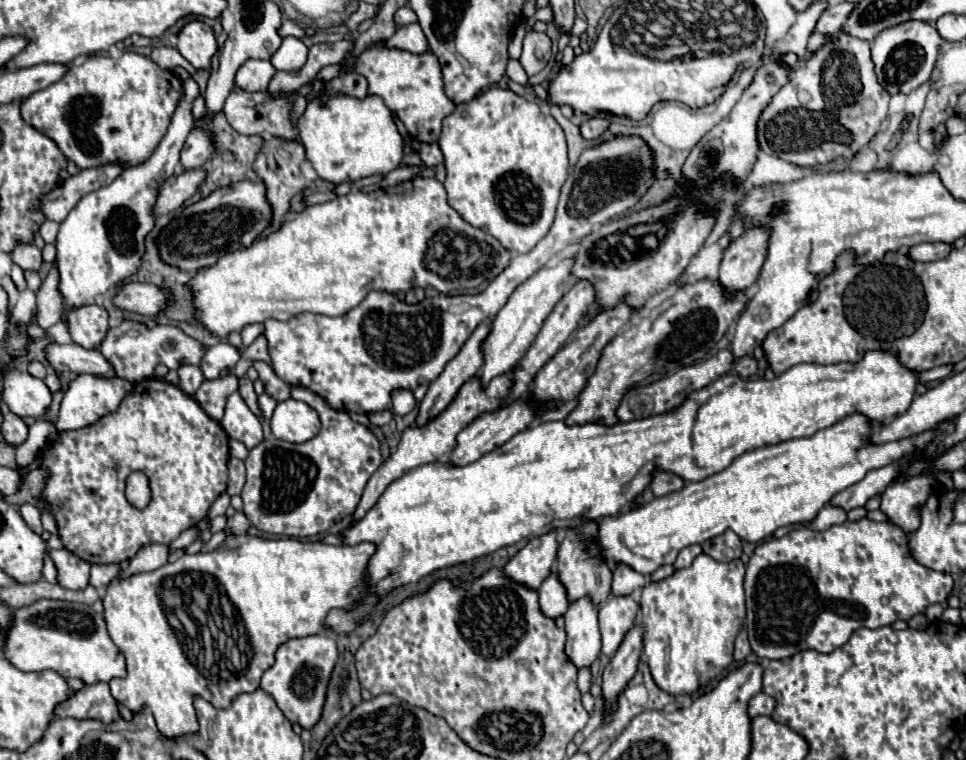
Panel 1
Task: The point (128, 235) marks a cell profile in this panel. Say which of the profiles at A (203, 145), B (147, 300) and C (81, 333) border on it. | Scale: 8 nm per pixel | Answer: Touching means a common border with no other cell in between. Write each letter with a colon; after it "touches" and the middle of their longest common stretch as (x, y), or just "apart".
A: touches (182, 148)
B: touches (118, 285)
C: touches (82, 305)

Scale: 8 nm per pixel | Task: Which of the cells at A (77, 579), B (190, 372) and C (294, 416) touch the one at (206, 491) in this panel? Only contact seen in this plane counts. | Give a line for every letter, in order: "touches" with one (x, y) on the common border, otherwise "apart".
A: touches (78, 556)
B: touches (184, 391)
C: apart

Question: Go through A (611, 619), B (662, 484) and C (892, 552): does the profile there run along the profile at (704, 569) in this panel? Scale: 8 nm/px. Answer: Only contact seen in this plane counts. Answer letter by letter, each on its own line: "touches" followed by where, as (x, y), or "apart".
A: touches (639, 608)
B: apart
C: touches (744, 595)

